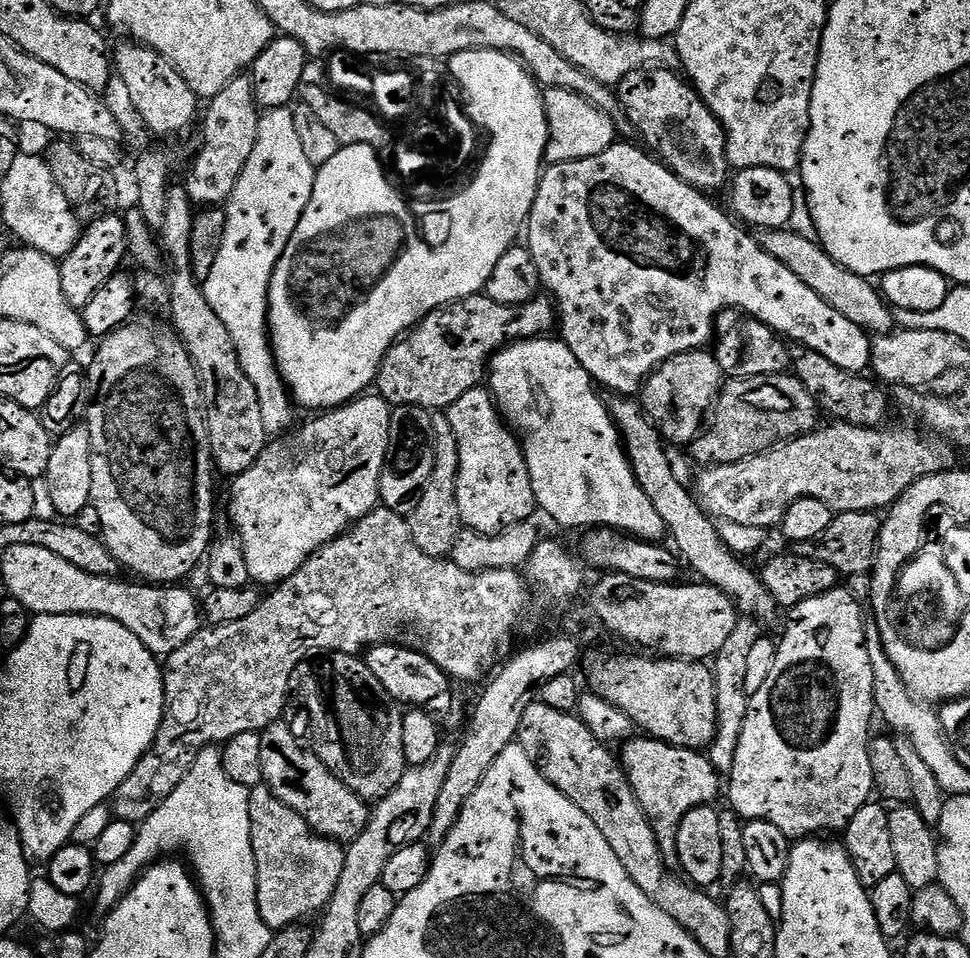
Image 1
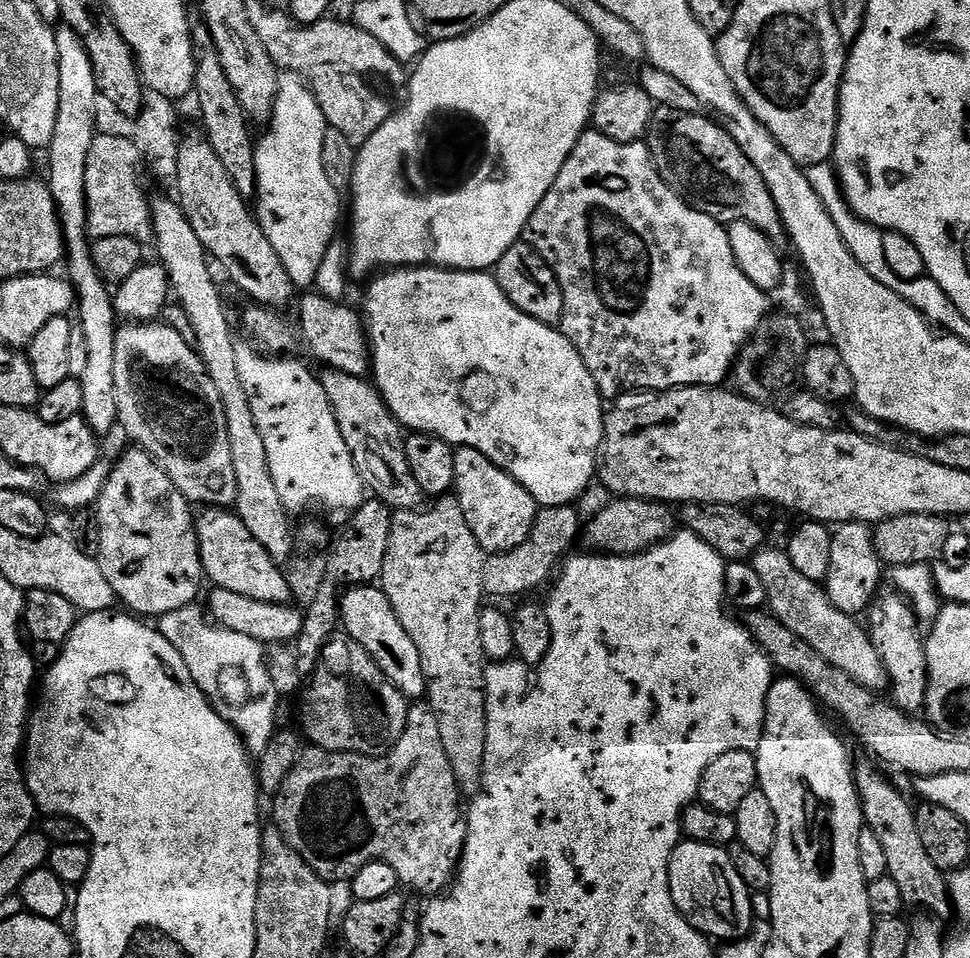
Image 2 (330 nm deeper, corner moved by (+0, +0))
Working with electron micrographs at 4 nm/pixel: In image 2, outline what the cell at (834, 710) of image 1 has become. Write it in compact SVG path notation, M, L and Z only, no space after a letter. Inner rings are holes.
M841 524L832 534L830 570L828 571L828 577L822 582L822 587L824 593L830 598L830 602L834 602L834 606L838 606L838 610L842 610L842 614L847 616L859 617L861 615L860 612L867 613L881 591L879 588L882 562L876 553L876 547L872 541L873 535L873 529L867 524Z

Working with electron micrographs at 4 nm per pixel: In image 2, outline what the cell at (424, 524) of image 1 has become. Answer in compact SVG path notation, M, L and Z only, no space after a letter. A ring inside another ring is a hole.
M440 498L435 501L433 508L421 507L419 510L400 510L392 517L392 529L390 530L389 548L386 550L385 565L382 566L378 579L379 587L384 589L390 606L394 606L394 614L398 614L398 622L406 626L406 634L414 638L414 646L418 646L418 658L422 658L422 674L426 678L426 702L434 710L438 718L438 730L442 733L442 750L446 750L446 758L450 758L450 770L454 770L454 778L458 782L461 793L465 797L475 798L481 795L484 782L484 755L486 754L486 694L484 693L484 673L486 661L482 650L482 638L478 634L478 618L482 601L485 599L482 586L482 570L486 554L478 546L478 538L470 534L470 526L466 526L466 514L462 514L462 506L454 498Z

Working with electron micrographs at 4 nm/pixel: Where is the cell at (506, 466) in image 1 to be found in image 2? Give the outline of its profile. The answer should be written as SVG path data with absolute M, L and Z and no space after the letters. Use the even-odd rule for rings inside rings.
M473 448L455 449L454 474L454 499L462 506L466 526L470 526L470 534L478 538L481 550L485 554L495 554L522 546L534 526L538 511L532 495L503 466Z

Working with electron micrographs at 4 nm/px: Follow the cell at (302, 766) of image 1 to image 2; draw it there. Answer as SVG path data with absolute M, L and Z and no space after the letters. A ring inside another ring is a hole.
M416 702L408 709L408 725L402 738L398 738L396 745L385 756L359 756L353 752L328 752L324 748L315 746L301 751L300 761L294 766L294 770L290 770L286 782L282 782L280 791L274 797L276 805L272 808L272 816L276 819L273 820L275 827L280 829L285 842L323 880L329 882L335 882L335 880L351 881L352 876L358 874L358 870L362 870L362 866L377 860L378 862L386 862L386 866L394 869L394 874L398 874L401 885L405 889L407 887L413 888L414 891L428 896L427 898L432 898L443 893L451 885L456 870L460 867L460 856L464 853L464 843L468 837L468 821L462 811L462 804L460 808L460 800L462 801L462 793L454 778L454 770L450 770L450 758L446 758L446 750L442 750L442 733L438 730L438 718L427 702Z

